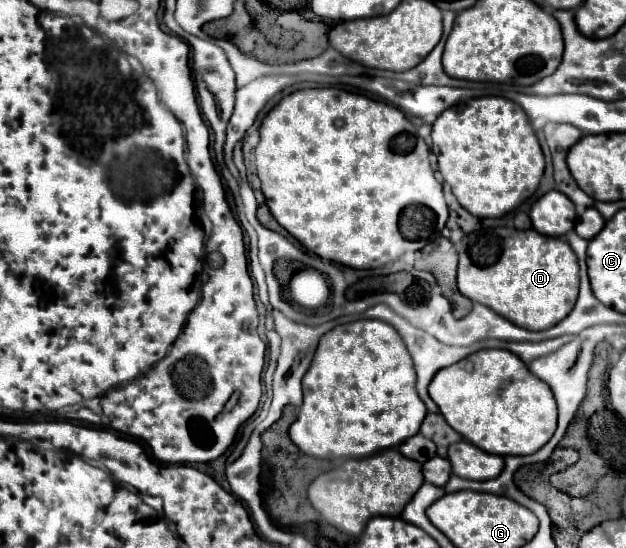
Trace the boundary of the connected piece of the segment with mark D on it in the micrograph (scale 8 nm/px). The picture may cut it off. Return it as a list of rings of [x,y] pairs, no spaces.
[[[486,228],[466,234],[458,244],[458,290],[474,302],[492,308],[496,314],[508,318],[526,330],[552,328],[564,320],[578,298],[578,256],[562,238],[550,238],[536,230],[516,228]]]

